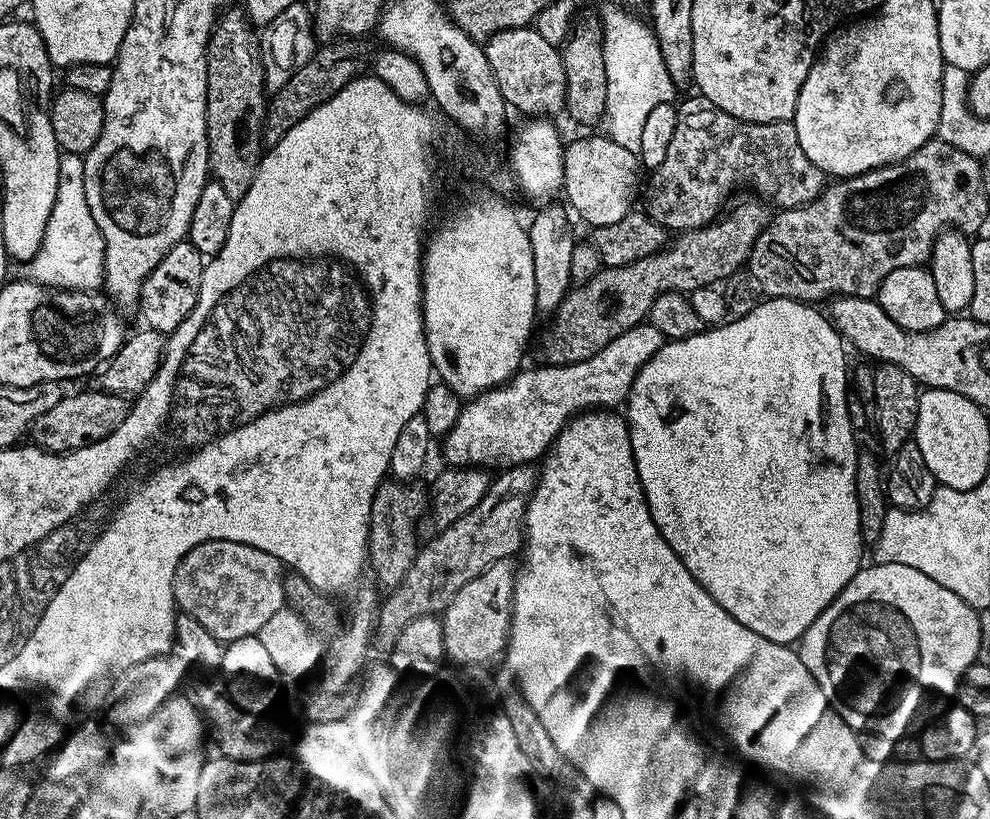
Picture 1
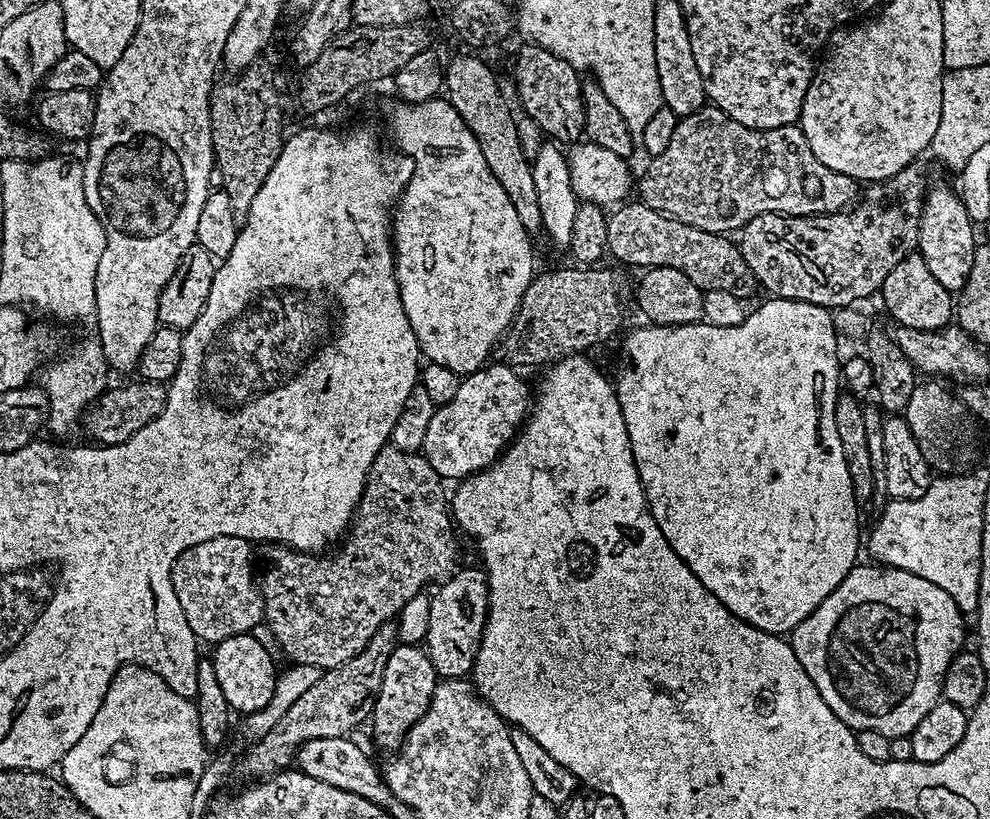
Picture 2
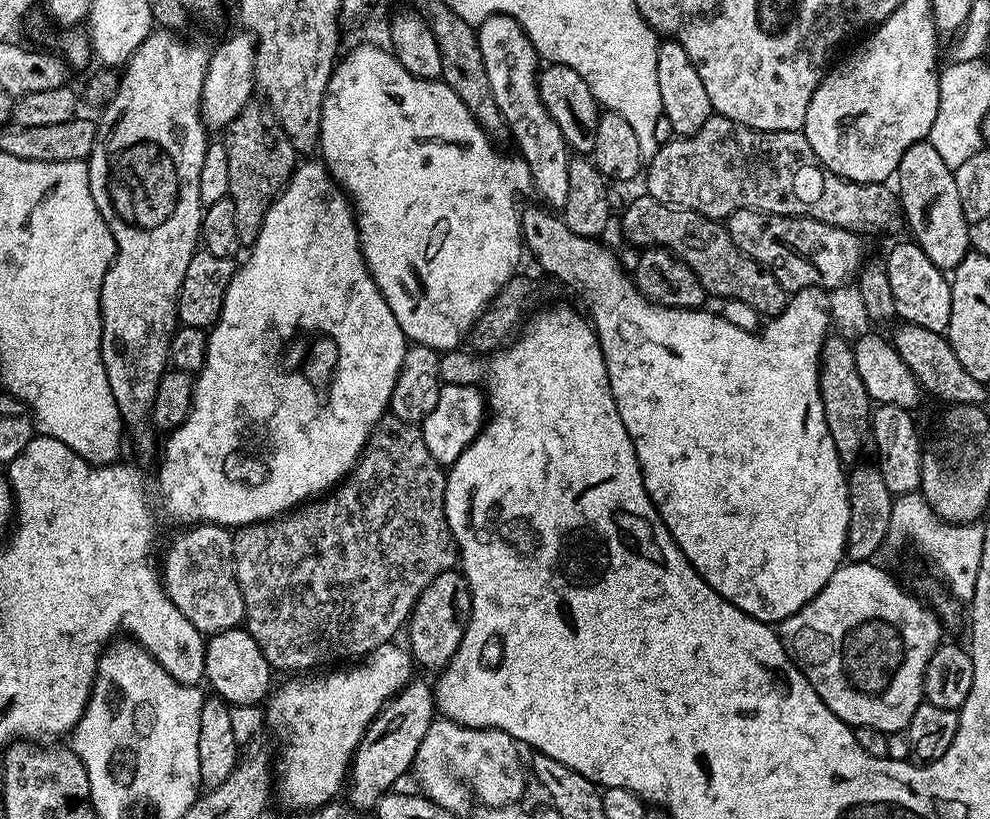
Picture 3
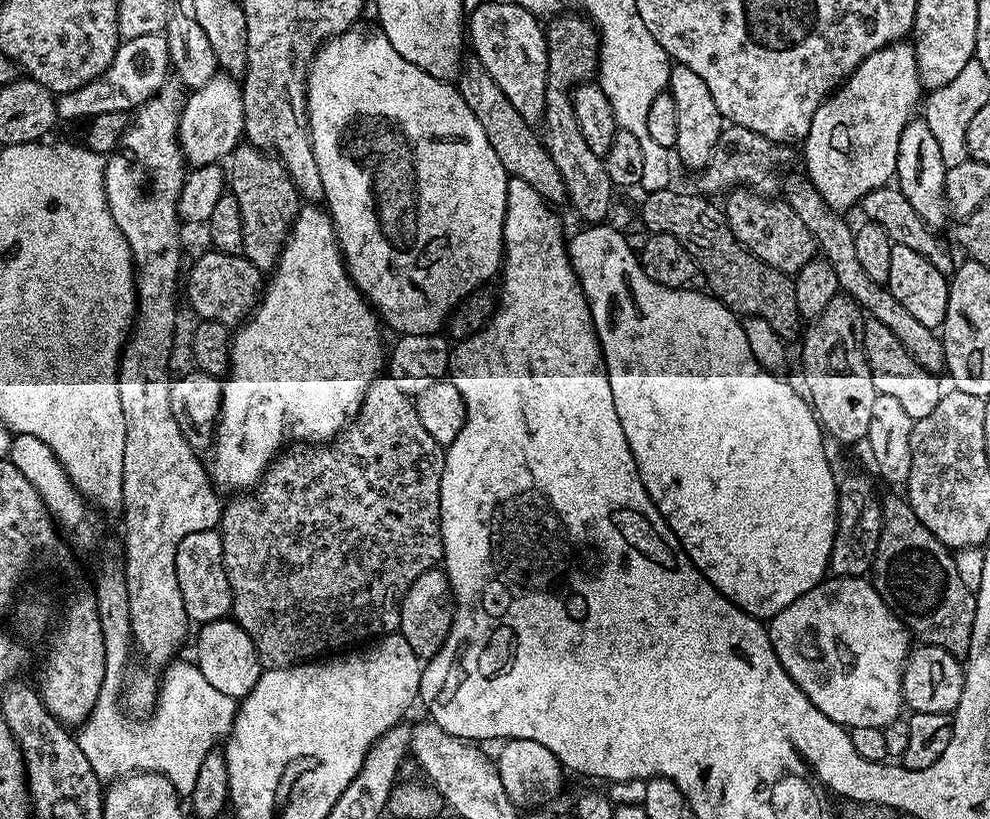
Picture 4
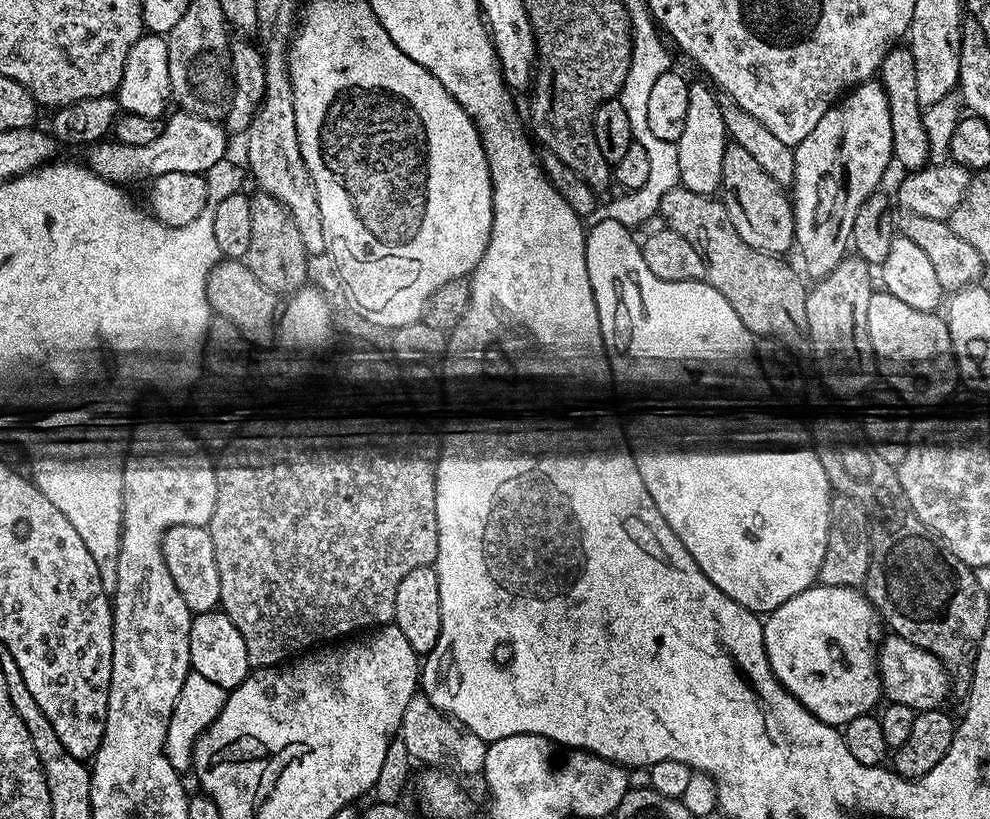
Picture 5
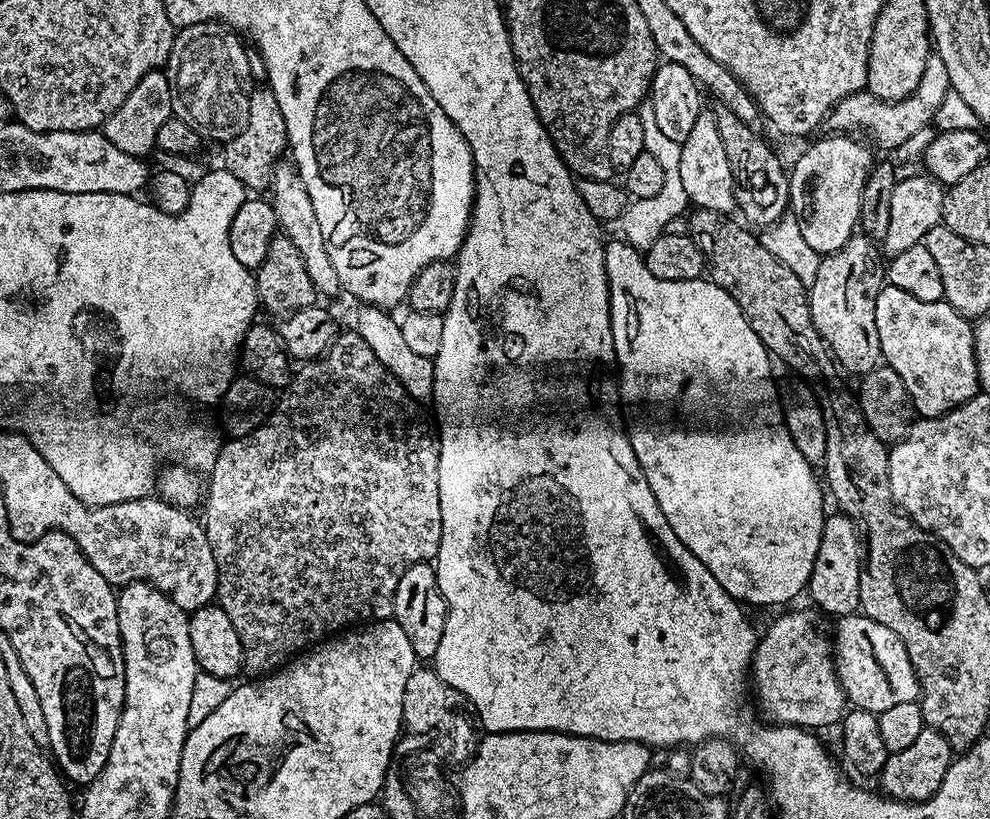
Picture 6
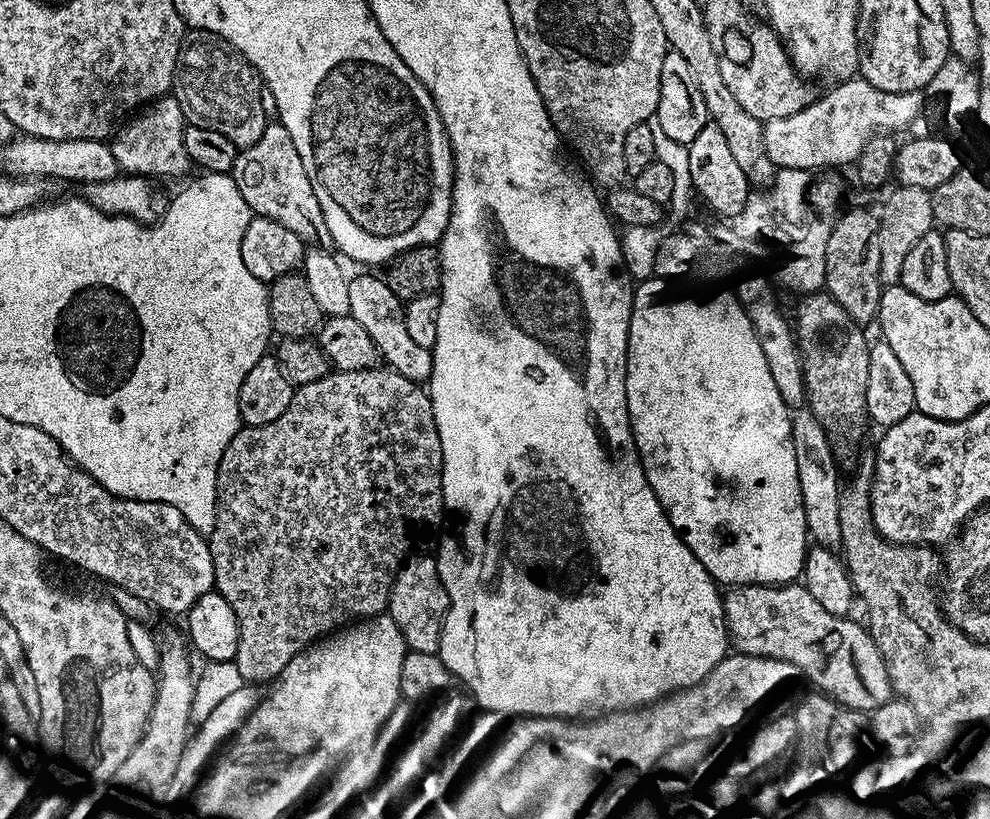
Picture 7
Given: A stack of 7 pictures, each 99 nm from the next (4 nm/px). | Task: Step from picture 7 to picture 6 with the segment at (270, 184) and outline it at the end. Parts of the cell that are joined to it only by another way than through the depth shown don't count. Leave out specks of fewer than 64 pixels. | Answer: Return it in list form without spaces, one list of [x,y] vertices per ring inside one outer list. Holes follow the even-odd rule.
[[[260,86],[250,95],[250,115],[242,134],[238,134],[233,140],[223,145],[223,167],[227,168],[234,178],[244,183],[245,189],[269,187],[272,173],[288,148],[288,135],[286,134],[286,122],[282,118],[282,110],[278,110],[278,98],[274,98],[272,89]]]

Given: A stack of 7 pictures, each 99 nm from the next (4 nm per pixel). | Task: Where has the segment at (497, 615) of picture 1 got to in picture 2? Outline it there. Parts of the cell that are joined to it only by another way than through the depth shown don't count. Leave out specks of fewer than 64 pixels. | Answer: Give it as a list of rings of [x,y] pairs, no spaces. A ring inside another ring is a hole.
[[[461,567],[453,571],[439,585],[441,588],[433,594],[432,601],[428,604],[428,625],[424,628],[422,644],[434,666],[437,677],[446,680],[459,680],[471,673],[486,626],[488,573],[483,567],[475,567],[464,569]]]

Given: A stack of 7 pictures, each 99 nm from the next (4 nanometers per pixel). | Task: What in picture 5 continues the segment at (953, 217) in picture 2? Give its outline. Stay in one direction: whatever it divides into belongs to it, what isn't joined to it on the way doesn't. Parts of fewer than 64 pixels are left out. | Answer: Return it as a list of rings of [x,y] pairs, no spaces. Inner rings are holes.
[[[901,46],[893,47],[884,56],[878,73],[878,83],[884,89],[890,106],[892,127],[892,154],[895,163],[904,167],[905,173],[917,172],[929,165],[930,142],[923,129],[922,106],[918,102],[918,60]]]

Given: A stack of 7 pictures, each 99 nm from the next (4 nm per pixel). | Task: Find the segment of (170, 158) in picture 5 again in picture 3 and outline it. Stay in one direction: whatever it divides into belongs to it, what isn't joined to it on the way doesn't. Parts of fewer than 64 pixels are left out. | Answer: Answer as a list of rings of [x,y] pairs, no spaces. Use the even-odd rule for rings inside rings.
[[[239,30],[228,36],[215,49],[211,49],[206,70],[206,82],[202,86],[200,115],[204,118],[204,127],[227,129],[230,122],[238,116],[253,99],[252,88],[256,84],[254,58],[256,57],[256,38],[247,30]]]

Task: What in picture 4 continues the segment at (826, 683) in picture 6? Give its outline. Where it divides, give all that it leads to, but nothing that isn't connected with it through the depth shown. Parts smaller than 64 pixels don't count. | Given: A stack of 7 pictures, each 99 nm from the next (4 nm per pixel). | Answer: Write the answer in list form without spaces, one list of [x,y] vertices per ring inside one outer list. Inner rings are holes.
[[[863,576],[825,579],[823,582],[815,584],[806,594],[802,594],[802,598],[790,602],[790,606],[786,606],[786,610],[782,610],[777,616],[771,617],[767,630],[770,642],[778,654],[778,662],[782,662],[786,674],[790,674],[790,678],[794,678],[794,682],[800,687],[802,694],[806,694],[806,698],[810,698],[810,702],[814,702],[814,706],[818,706],[818,710],[822,710],[822,714],[826,714],[826,718],[843,724],[849,730],[858,726],[874,726],[883,729],[890,722],[901,719],[902,709],[905,707],[904,666],[908,663],[910,633],[908,627],[888,609],[886,602],[878,594],[878,590],[872,584],[871,579]]]

